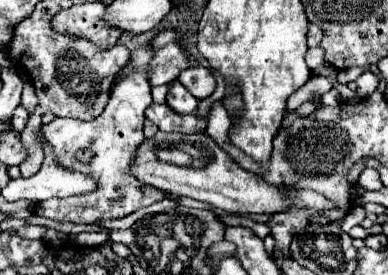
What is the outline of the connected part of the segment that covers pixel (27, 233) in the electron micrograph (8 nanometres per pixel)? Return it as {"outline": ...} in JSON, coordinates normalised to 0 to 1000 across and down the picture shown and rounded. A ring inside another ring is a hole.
{"outline":[[[57,822],[41,836],[46,858],[72,865],[72,873],[103,873],[113,858],[113,844],[119,844],[119,829],[108,829],[108,822]]]}

